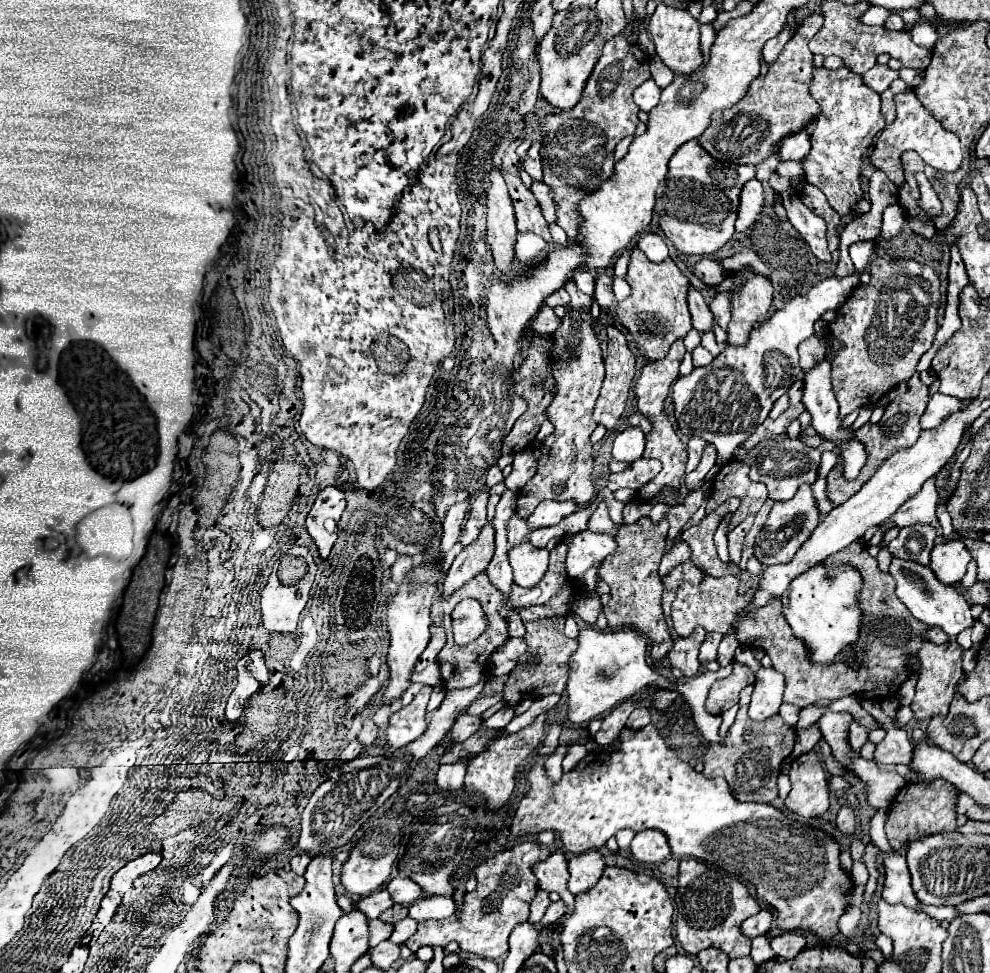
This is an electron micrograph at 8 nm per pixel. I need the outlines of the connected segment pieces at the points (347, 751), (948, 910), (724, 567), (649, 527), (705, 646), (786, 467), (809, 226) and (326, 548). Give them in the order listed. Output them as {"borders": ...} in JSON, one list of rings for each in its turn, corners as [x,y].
{"borders":[[[[354,740],[354,742],[350,742],[344,750],[342,750],[342,754],[340,754],[340,762],[348,762],[348,760],[354,760],[354,758],[358,758],[360,756],[360,752],[362,752],[362,744],[358,742],[358,740]]],[[[921,903],[920,909],[938,920],[939,922],[942,922],[944,920],[948,920],[948,922],[951,922],[957,916],[956,909],[950,905],[934,906]]],[[[731,498],[728,502],[724,502],[722,506],[718,506],[714,512],[706,514],[704,520],[700,520],[698,524],[690,526],[684,532],[684,538],[692,548],[692,562],[700,570],[708,572],[714,578],[722,578],[722,576],[728,576],[728,574],[738,576],[738,572],[740,572],[740,568],[736,564],[732,564],[732,562],[726,564],[718,558],[716,544],[714,544],[714,532],[716,532],[718,524],[722,522],[722,518],[726,514],[734,513],[739,506],[740,499]]],[[[640,518],[634,524],[624,524],[616,534],[618,550],[614,554],[610,554],[600,566],[600,576],[610,586],[610,594],[612,594],[610,604],[604,608],[608,626],[636,628],[638,632],[644,632],[652,640],[652,660],[654,662],[660,662],[662,658],[666,658],[668,656],[666,652],[670,652],[672,644],[674,644],[670,638],[668,624],[662,614],[662,606],[660,606],[664,586],[662,586],[660,574],[658,574],[658,564],[668,548],[666,536],[668,536],[666,522],[654,524],[650,518]]],[[[708,634],[706,636],[706,640],[702,642],[702,648],[700,648],[700,662],[702,662],[702,666],[706,666],[708,662],[716,660],[716,652],[718,652],[720,640],[722,640],[722,634]]],[[[786,436],[782,440],[762,440],[750,450],[738,446],[734,452],[734,458],[750,466],[750,478],[756,482],[764,482],[768,486],[772,500],[788,500],[798,492],[800,484],[804,482],[812,484],[816,480],[822,452],[834,450],[834,448],[836,446],[828,440],[824,440],[818,448],[808,448],[808,444],[804,444],[802,440],[792,440]]],[[[792,188],[782,192],[782,200],[784,200],[784,208],[788,212],[788,220],[802,234],[802,238],[810,244],[814,256],[822,262],[830,262],[832,256],[826,246],[824,220],[820,220],[810,208],[804,208],[804,204],[800,204],[800,196],[796,196],[796,192]]],[[[326,486],[318,498],[314,500],[314,506],[306,518],[306,530],[308,534],[312,536],[312,540],[316,542],[318,546],[318,552],[320,556],[326,560],[334,542],[336,542],[336,534],[330,534],[324,526],[324,522],[328,518],[334,518],[334,516],[342,516],[344,512],[344,506],[346,506],[346,500],[344,500],[344,492],[338,490],[336,486]]]]}

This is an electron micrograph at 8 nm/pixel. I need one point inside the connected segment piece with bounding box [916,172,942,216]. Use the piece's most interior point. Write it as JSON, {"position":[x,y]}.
{"position":[929,200]}

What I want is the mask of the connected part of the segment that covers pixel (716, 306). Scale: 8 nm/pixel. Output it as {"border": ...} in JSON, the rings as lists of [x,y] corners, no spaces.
{"border":[[[730,290],[730,292],[720,292],[720,294],[716,294],[716,298],[714,298],[712,304],[710,304],[710,310],[712,310],[712,314],[714,314],[714,320],[716,320],[722,328],[726,328],[726,324],[730,322],[730,306],[732,306],[730,294],[734,294],[734,292]]]}

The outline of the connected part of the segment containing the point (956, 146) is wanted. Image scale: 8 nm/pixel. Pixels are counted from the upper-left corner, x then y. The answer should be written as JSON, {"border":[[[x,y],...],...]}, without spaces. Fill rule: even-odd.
{"border":[[[906,90],[902,94],[894,96],[896,102],[896,120],[886,126],[874,142],[874,152],[872,152],[872,164],[888,174],[888,178],[900,186],[904,182],[904,170],[900,164],[900,154],[906,150],[916,150],[916,152],[925,159],[925,162],[933,168],[940,171],[956,171],[963,160],[962,144],[960,139],[952,132],[944,130],[940,122],[934,120],[928,112],[924,112],[924,106],[916,98],[912,90]]]}

